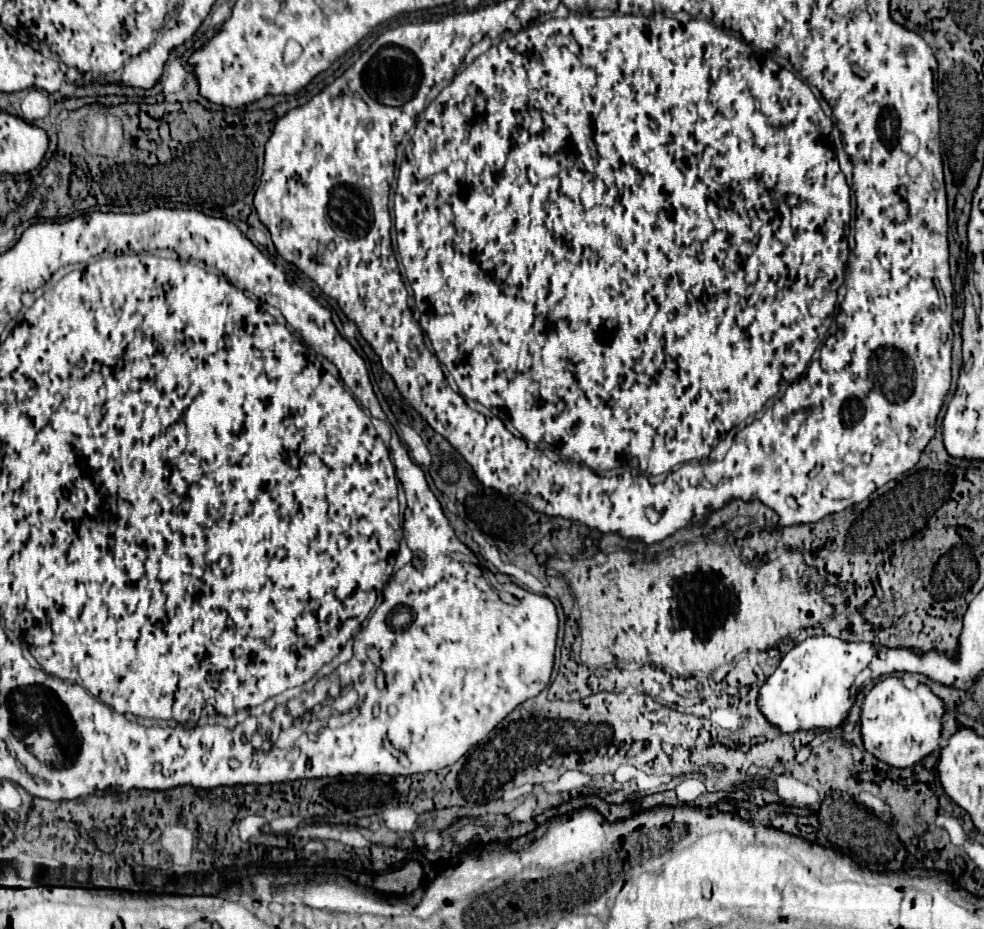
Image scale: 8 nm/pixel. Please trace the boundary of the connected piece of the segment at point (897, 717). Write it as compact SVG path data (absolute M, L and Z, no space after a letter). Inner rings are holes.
M889 676L875 684L875 688L865 696L861 710L861 734L865 750L875 758L887 762L895 768L907 768L923 760L939 744L941 736L941 716L945 702L937 698L925 684L919 684L917 690L907 690L903 682L895 676Z

